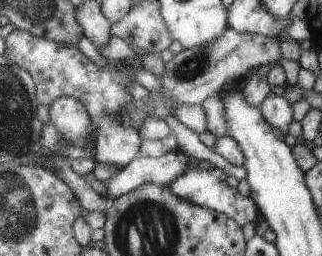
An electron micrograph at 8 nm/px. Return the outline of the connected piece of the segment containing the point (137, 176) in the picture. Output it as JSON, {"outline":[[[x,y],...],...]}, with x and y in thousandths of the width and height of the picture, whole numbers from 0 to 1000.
{"outline":[[[550,582],[497,613],[441,609],[363,676],[329,727],[339,785],[404,754],[413,738],[472,711],[494,727],[531,727],[590,660],[590,613]]]}

